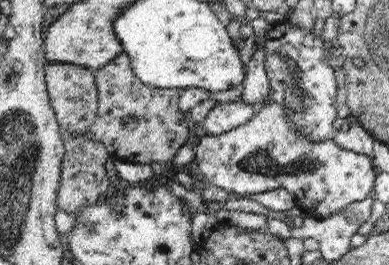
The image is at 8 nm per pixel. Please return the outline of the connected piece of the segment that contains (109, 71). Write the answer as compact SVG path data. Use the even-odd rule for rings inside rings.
M119 53L110 63L94 71L97 85L97 114L86 136L100 142L115 158L138 161L149 165L152 161L167 164L176 151L188 141L190 129L184 121L176 88L152 87L136 78L128 56ZM124 119L134 119L136 127L126 127Z

